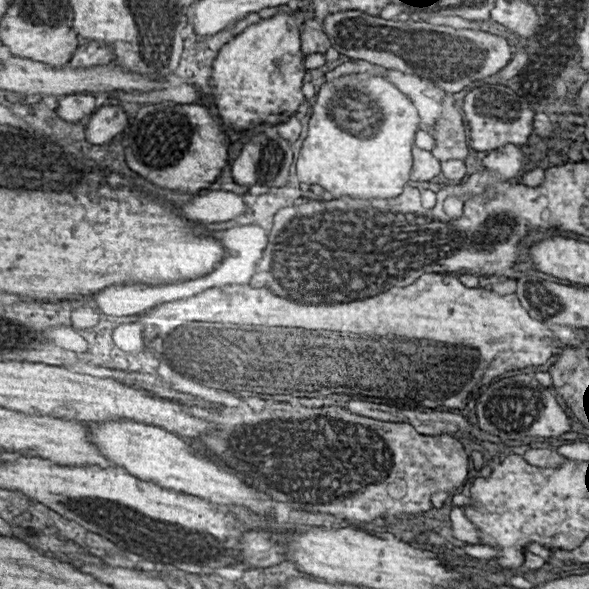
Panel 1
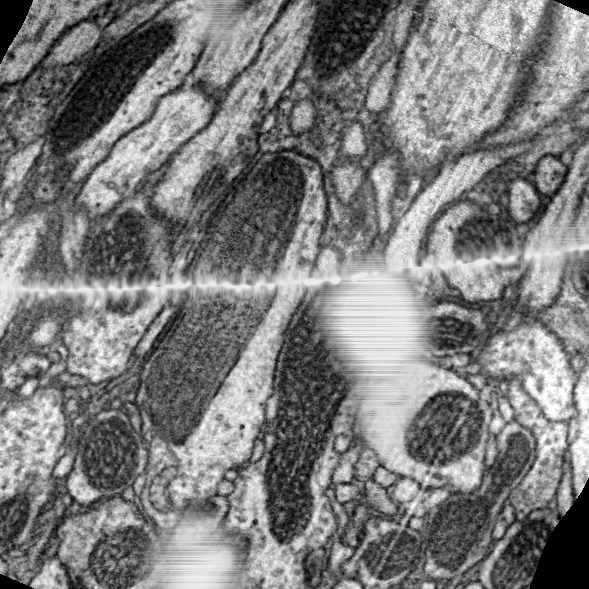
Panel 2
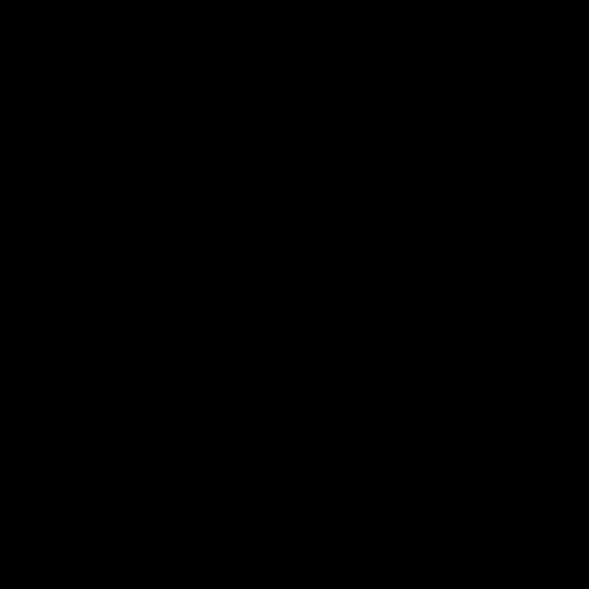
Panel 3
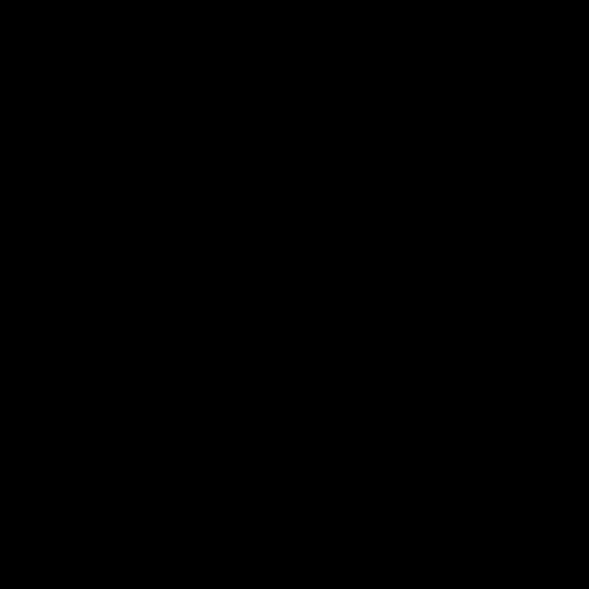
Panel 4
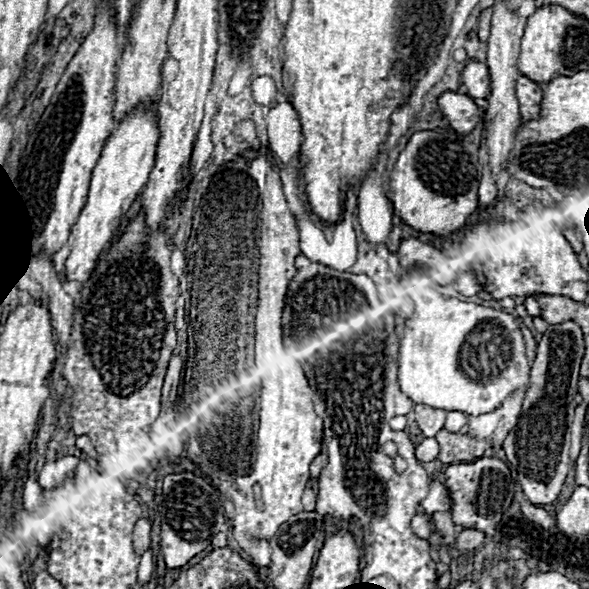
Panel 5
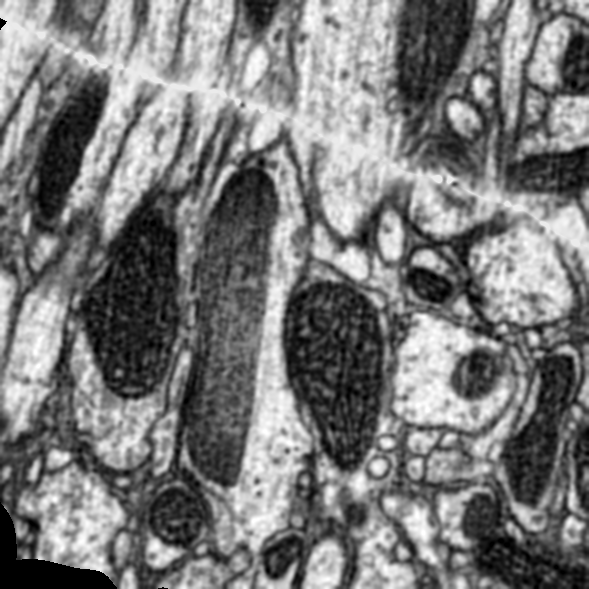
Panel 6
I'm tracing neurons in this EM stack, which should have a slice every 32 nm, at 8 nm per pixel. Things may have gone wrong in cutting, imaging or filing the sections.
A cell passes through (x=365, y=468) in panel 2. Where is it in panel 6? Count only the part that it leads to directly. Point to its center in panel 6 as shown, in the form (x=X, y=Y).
(x=420, y=442)

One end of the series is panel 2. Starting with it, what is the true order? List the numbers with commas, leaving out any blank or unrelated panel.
2, 5, 1, 6

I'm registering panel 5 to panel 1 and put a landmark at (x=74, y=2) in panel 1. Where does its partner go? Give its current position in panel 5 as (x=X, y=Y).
(x=579, y=77)

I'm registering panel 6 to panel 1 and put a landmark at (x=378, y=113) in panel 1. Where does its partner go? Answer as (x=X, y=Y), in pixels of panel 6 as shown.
(x=475, y=396)

